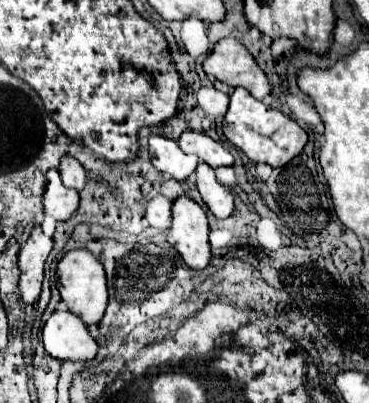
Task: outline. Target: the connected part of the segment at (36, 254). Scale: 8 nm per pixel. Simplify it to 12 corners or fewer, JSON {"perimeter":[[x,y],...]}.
{"perimeter":[[36,226],[18,252],[20,290],[34,304],[54,240]]}

